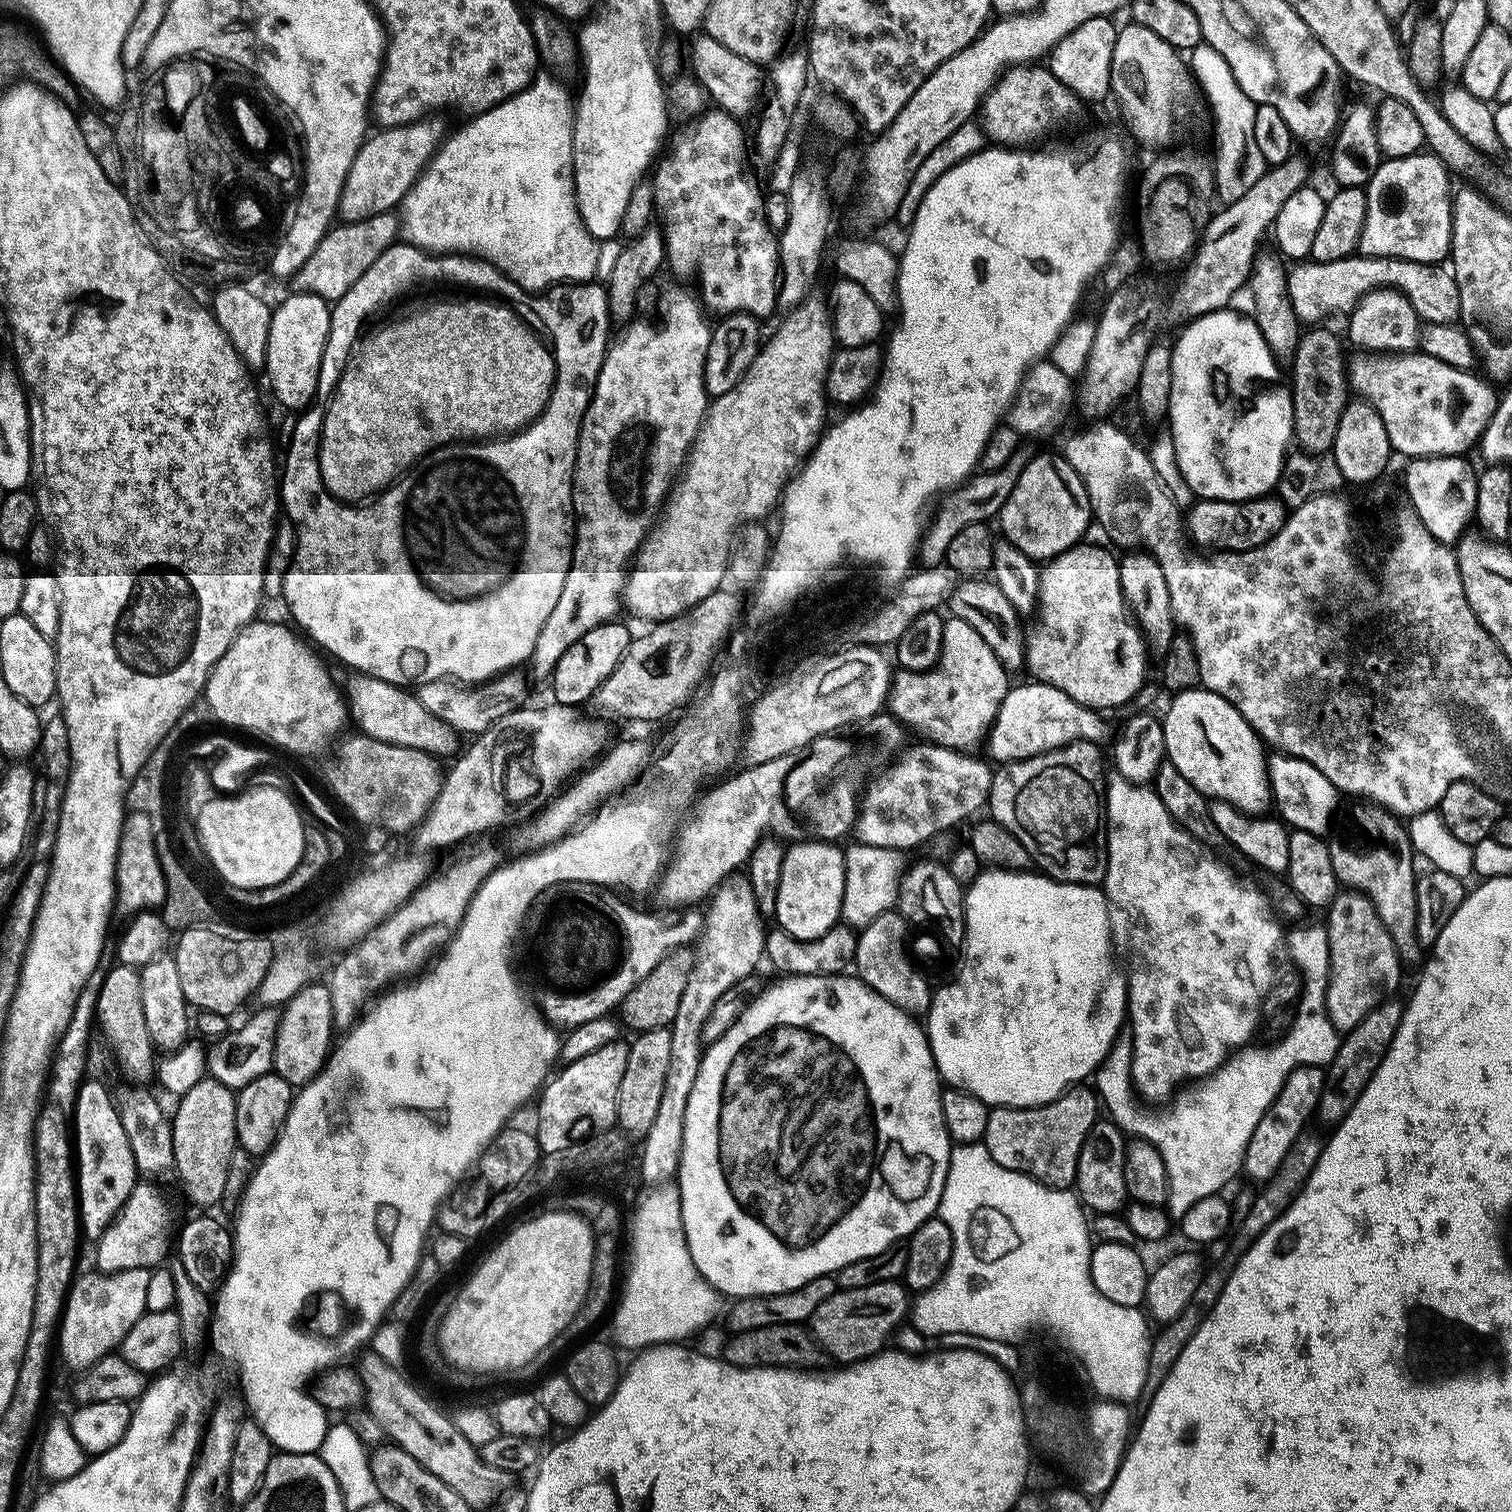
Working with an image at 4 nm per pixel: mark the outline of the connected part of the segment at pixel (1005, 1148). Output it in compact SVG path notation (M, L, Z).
M1073 1086L1048 1104L1035 1108L996 1106L989 1111L983 1146L1008 1172L1031 1176L1050 1188L1068 1190L1076 1183L1078 1154L1098 1119L1098 1097L1091 1087Z

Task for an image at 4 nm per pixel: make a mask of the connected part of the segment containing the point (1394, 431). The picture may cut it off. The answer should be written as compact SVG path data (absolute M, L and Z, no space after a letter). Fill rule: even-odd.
M1416 350L1411 354L1356 354L1352 360L1352 365L1349 363L1346 368L1347 375L1350 377L1350 388L1359 399L1365 400L1371 408L1376 411L1378 418L1382 418L1382 426L1386 426L1386 434L1390 438L1393 449L1397 453L1400 452L1404 458L1415 458L1418 456L1460 456L1468 447L1475 445L1480 440L1491 419L1492 414L1497 407L1497 395L1493 395L1491 390L1487 388L1489 385L1483 379L1478 380L1471 376L1471 371L1463 368L1455 368L1454 366L1446 366L1446 362L1438 362L1438 358L1430 358L1425 356L1423 352Z

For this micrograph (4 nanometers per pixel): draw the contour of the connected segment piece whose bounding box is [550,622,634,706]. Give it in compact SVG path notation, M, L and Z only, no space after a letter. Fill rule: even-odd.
M616 623L594 626L594 630L582 634L582 638L578 638L578 642L574 642L574 646L570 646L562 658L558 658L555 668L550 672L555 703L583 706L587 700L591 701L595 697L596 691L608 681L610 674L614 674L618 662L634 643L634 636L628 633L627 626Z

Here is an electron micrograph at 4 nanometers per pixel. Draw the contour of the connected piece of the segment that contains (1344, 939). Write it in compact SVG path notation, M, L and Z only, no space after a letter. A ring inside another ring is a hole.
M1341 891L1326 915L1330 958L1326 1010L1337 1033L1346 1034L1395 993L1402 961L1372 903L1359 891Z

